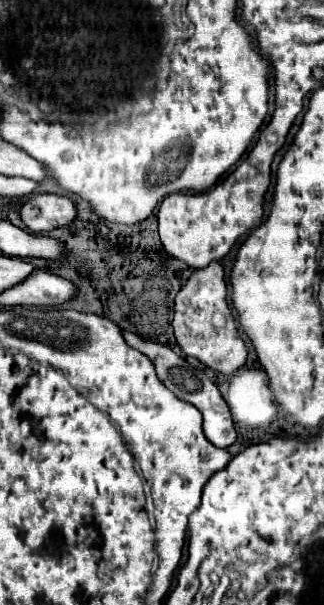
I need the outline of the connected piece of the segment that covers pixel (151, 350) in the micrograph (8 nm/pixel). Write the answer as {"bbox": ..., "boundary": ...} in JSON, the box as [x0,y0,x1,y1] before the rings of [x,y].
{"bbox":[122,332,236,448],"boundary":[[[122,332],[122,336],[124,336],[124,340],[126,340],[128,346],[140,350],[144,356],[148,356],[148,358],[152,360],[152,364],[154,364],[154,368],[156,368],[156,376],[160,378],[160,382],[162,382],[168,390],[172,390],[180,400],[194,404],[194,406],[202,412],[202,418],[204,418],[202,430],[204,430],[206,438],[208,438],[214,446],[218,446],[218,448],[228,448],[230,444],[234,444],[234,440],[236,440],[236,430],[234,430],[234,422],[232,422],[232,416],[230,416],[230,408],[228,408],[228,404],[224,402],[222,394],[218,392],[216,384],[214,384],[202,370],[196,370],[196,368],[188,366],[184,358],[180,358],[178,354],[174,354],[174,352],[172,352],[168,346],[164,346],[164,344],[156,344],[156,342],[150,342],[150,340],[142,340],[138,334],[132,334],[132,332]]]}

